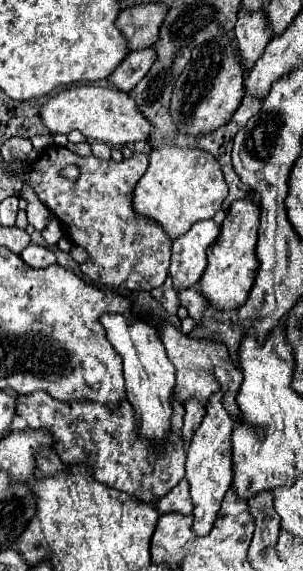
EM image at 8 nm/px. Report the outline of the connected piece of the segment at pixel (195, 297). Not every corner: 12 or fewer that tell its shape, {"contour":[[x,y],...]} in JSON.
{"contour":[[197,289],[179,293],[181,305],[193,319],[199,319],[205,307]]}

